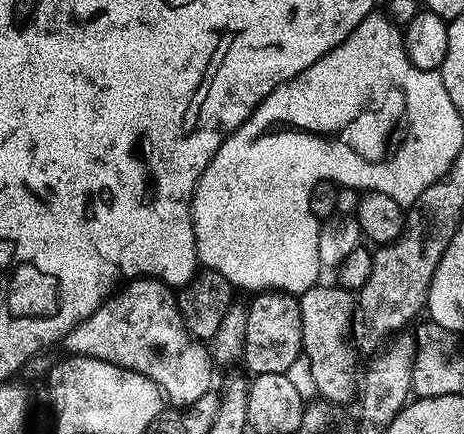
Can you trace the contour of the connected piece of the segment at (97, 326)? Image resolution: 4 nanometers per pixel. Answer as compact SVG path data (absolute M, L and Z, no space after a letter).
M134 278L127 283L128 286L124 291L121 289L119 292L113 293L111 296L104 299L104 303L95 310L85 322L80 322L72 329L65 338L62 340L62 346L68 349L67 353L72 356L91 356L98 360L106 360L110 364L118 364L122 368L127 370L133 370L139 374L145 374L150 380L154 380L160 385L160 389L163 390L165 399L169 403L172 402L178 408L185 408L194 404L194 400L198 400L198 396L206 396L206 392L213 389L214 382L212 383L212 370L214 371L214 363L209 350L209 347L205 345L201 339L194 338L192 334L186 328L186 324L182 320L180 315L180 309L176 306L176 294L173 287L168 286L165 282L159 282L157 278Z

